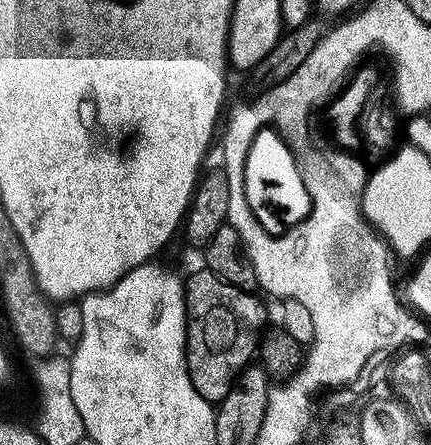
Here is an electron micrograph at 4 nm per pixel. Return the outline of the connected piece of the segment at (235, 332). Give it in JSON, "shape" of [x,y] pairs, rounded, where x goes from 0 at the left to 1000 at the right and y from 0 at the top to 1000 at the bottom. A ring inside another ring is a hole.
{"shape":[[[485,604],[450,609],[429,629],[432,647],[432,827],[436,847],[473,892],[492,910],[510,908],[520,892],[529,892],[534,872],[541,870],[552,836],[592,804],[594,782],[613,751],[617,726],[617,690],[585,654],[559,654],[548,640],[520,631]]]}

